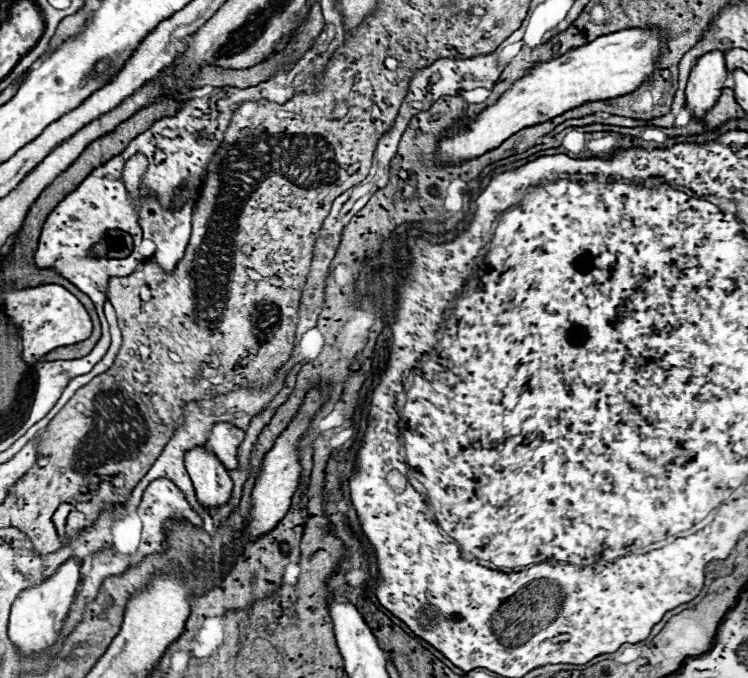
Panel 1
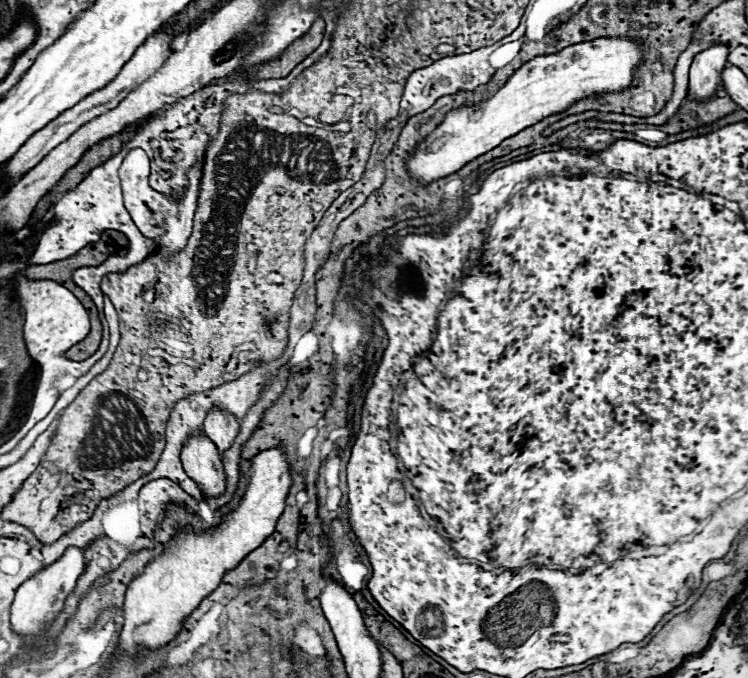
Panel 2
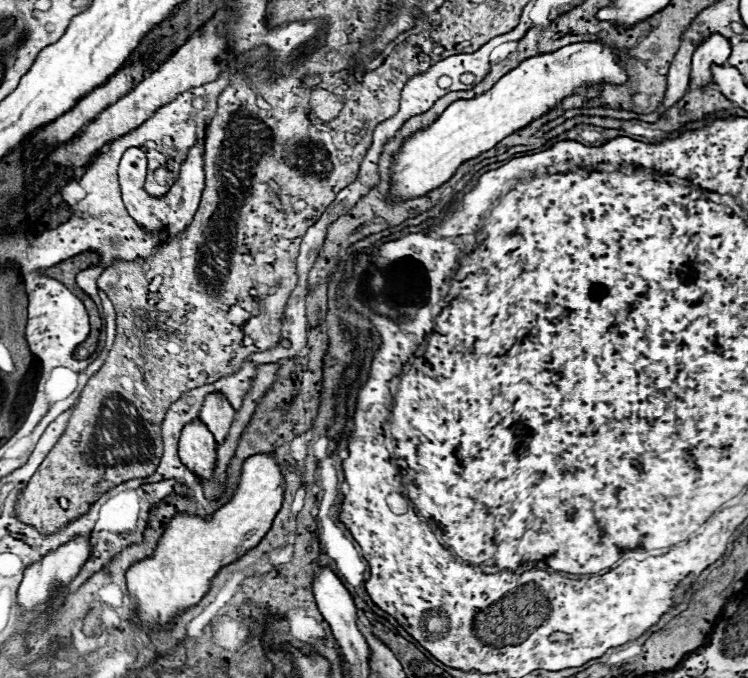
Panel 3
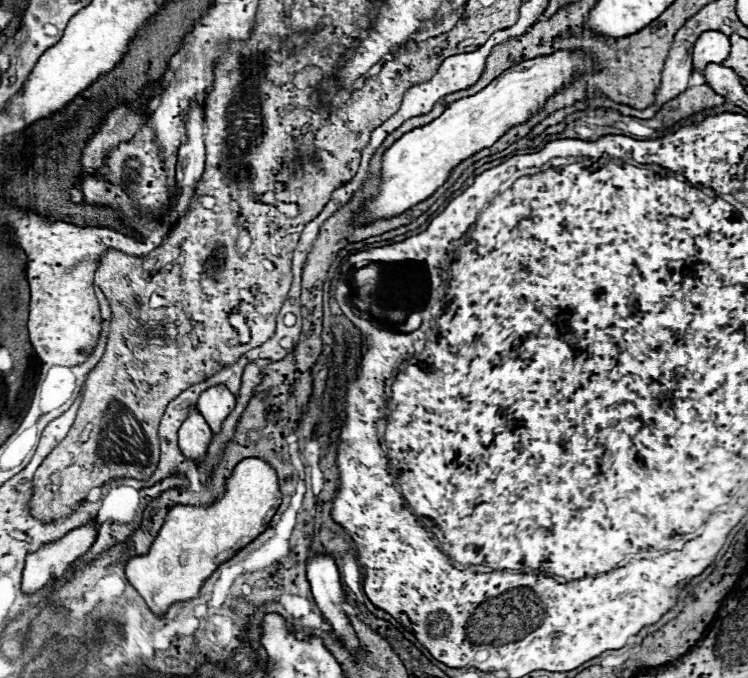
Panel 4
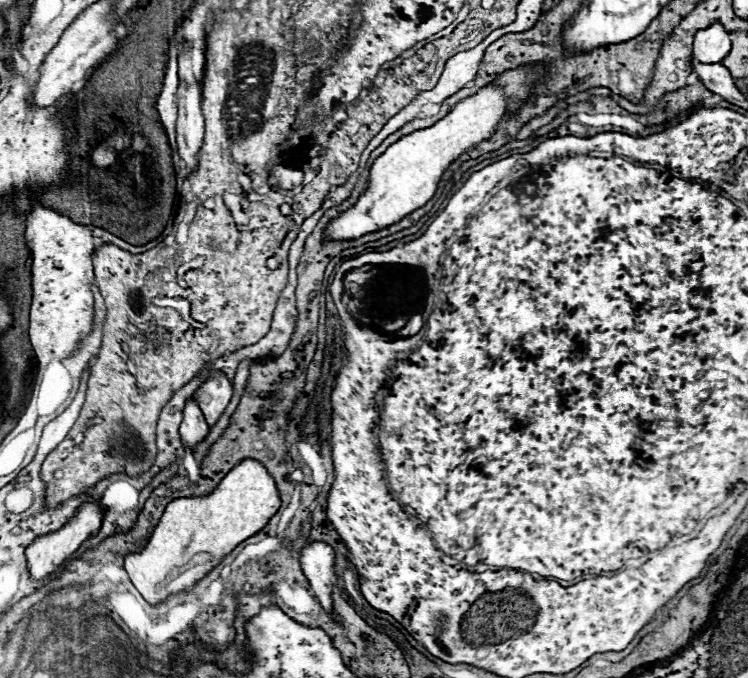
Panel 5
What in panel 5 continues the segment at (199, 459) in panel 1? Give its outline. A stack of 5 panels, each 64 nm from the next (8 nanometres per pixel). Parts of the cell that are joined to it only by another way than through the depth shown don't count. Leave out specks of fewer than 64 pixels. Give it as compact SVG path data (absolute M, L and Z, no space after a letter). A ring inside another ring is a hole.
M192 398L186 400L184 410L182 410L182 418L184 418L182 424L180 424L182 442L184 442L188 448L194 448L200 440L206 438L210 426L206 424L202 410L198 408L198 404L196 404Z

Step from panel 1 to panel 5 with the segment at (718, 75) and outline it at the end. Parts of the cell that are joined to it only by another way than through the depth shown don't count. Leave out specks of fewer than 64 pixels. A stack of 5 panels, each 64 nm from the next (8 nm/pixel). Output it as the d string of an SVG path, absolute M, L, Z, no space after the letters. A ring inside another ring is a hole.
M720 22L710 24L704 30L698 30L694 36L694 60L702 64L722 62L730 52L730 32L724 30Z

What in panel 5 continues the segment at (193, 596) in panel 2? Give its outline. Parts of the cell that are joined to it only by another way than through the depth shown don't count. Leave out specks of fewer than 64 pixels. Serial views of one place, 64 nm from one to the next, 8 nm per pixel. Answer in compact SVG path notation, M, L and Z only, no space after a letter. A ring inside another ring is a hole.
M244 460L204 496L172 500L140 552L126 554L124 568L146 602L158 604L174 592L190 590L240 542L258 534L278 512L280 496L260 462Z

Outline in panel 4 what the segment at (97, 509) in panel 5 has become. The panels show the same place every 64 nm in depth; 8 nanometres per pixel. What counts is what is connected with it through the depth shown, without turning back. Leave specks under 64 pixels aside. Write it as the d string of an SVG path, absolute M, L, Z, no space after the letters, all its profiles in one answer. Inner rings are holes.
M88 520L80 528L66 532L62 538L46 542L36 552L30 552L26 556L22 590L36 592L46 588L52 580L62 578L68 568L72 568L72 564L90 548L96 534L96 520Z

